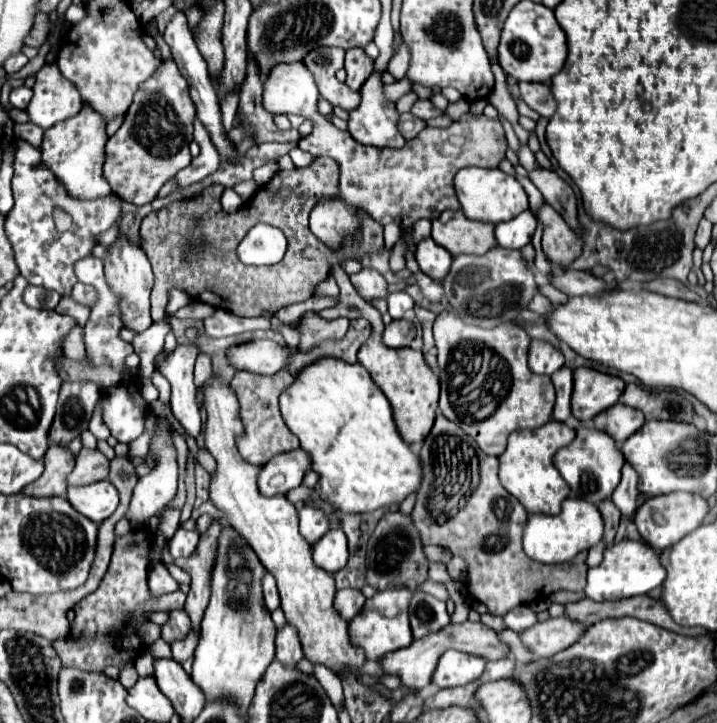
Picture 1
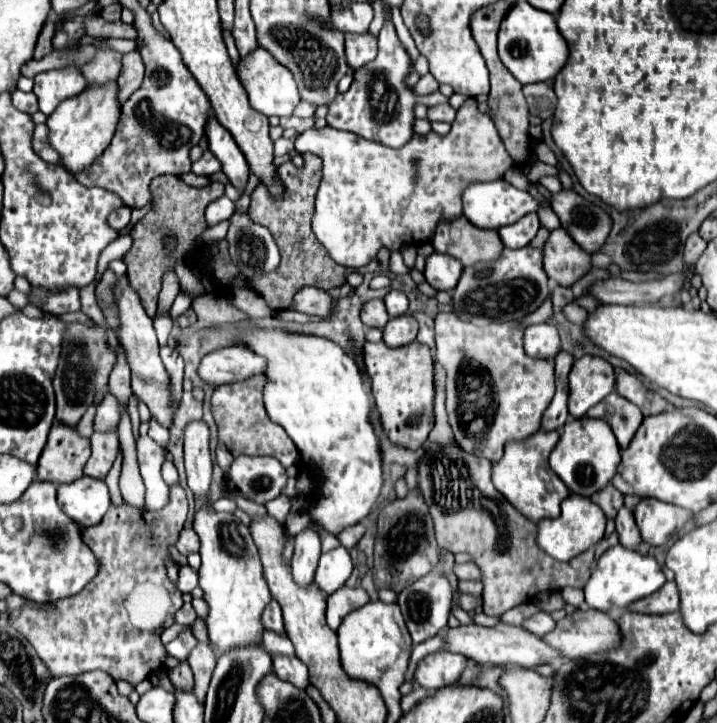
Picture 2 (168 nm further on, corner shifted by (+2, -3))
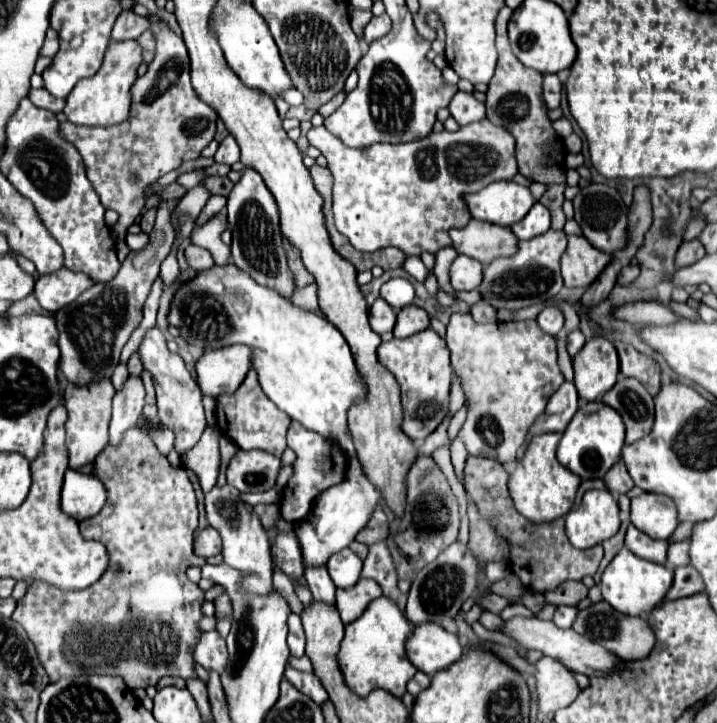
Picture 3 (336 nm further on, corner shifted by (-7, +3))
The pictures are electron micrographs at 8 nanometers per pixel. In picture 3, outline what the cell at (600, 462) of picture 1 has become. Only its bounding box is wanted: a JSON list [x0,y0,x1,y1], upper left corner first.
[558,400,624,480]

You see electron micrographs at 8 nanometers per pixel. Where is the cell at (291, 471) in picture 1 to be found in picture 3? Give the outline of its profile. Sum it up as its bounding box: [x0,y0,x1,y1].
[226,450,280,492]

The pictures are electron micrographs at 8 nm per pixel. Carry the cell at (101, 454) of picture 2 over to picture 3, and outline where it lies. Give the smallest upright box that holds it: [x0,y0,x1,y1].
[110,378,144,446]

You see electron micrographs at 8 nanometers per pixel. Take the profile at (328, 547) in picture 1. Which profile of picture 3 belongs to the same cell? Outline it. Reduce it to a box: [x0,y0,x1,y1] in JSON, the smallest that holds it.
[328,548,362,588]

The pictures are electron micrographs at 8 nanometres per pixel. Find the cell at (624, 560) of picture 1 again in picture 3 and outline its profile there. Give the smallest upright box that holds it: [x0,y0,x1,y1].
[602,548,674,616]

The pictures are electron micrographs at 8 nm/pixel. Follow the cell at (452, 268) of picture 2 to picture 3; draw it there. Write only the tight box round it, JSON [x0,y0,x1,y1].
[450,254,482,290]

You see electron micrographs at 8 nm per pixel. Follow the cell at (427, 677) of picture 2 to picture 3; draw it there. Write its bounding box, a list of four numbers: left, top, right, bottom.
[408,624,464,676]

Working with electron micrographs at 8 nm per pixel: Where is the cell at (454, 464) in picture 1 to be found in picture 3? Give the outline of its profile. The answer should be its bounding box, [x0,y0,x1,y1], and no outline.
[464,456,602,592]

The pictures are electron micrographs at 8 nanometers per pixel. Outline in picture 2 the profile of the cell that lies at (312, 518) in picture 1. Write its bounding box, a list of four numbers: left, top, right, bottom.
[291,530,321,588]

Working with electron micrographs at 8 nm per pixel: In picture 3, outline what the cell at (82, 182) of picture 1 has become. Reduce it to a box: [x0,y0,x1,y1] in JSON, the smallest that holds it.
[64,40,142,128]

